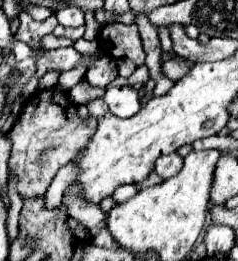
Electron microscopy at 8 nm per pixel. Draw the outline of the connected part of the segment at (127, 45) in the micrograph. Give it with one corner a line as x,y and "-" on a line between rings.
121,22
105,24
99,32
99,42
103,44
109,56
117,54
113,58
129,58
137,66
143,66
145,50
137,24
121,24

